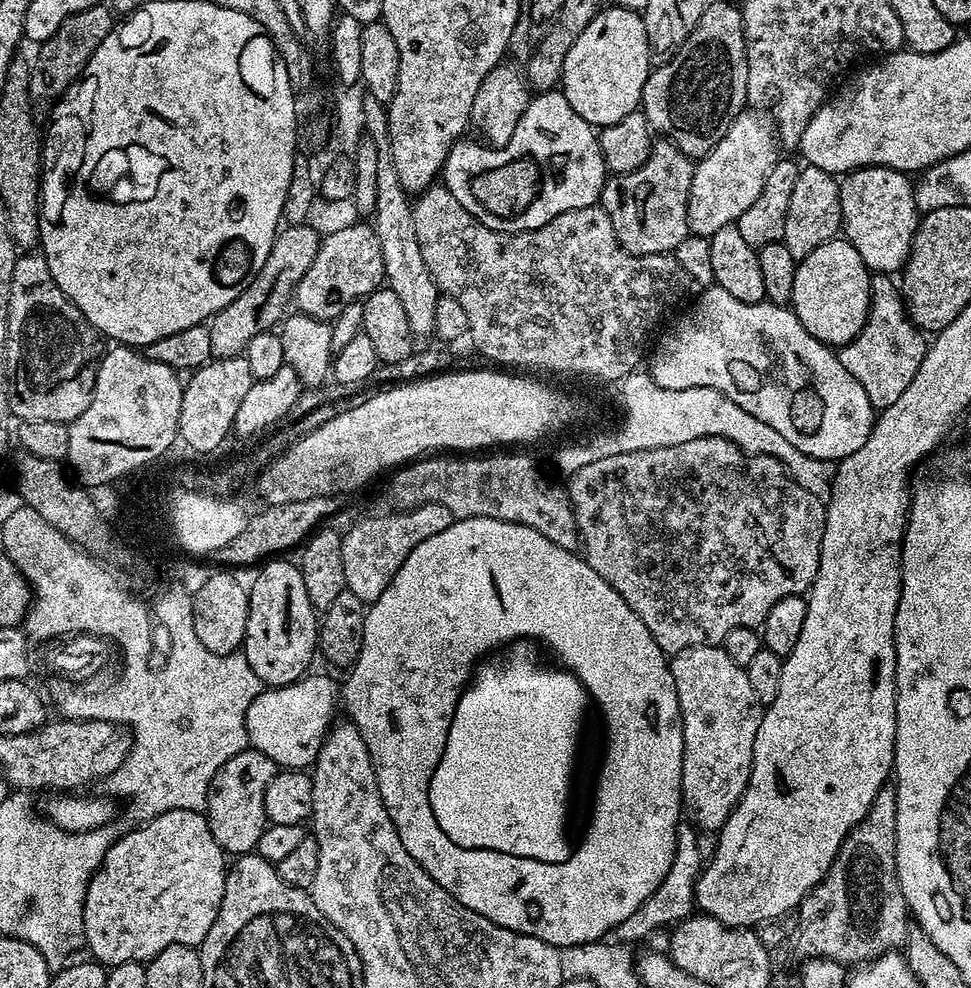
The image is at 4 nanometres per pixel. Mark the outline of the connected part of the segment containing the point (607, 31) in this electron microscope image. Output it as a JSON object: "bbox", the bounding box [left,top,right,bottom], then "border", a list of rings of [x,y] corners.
{"bbox":[559,6,650,129],"border":[[[604,6],[570,46],[559,87],[566,102],[574,106],[584,121],[597,129],[609,128],[641,107],[642,90],[650,71],[648,60],[650,53],[643,15],[635,8]]]}

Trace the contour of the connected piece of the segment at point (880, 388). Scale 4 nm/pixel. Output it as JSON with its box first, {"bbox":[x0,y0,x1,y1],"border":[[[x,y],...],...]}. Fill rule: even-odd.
{"bbox":[838,274,929,410],"border":[[[888,274],[872,276],[872,297],[864,328],[838,352],[842,366],[846,366],[858,382],[862,382],[866,398],[870,398],[873,408],[877,410],[894,406],[894,402],[902,398],[906,386],[914,382],[914,374],[918,374],[918,366],[922,366],[922,358],[929,346],[925,333],[908,316],[897,281],[895,284],[892,280],[895,279]]]}

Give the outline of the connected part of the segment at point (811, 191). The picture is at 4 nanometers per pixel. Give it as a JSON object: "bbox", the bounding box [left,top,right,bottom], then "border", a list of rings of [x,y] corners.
{"bbox":[783,164,842,262],"border":[[[808,164],[801,167],[798,182],[790,190],[790,206],[786,206],[786,230],[783,244],[797,262],[804,260],[818,246],[837,239],[842,225],[842,202],[840,201],[840,180],[835,175],[818,166]]]}

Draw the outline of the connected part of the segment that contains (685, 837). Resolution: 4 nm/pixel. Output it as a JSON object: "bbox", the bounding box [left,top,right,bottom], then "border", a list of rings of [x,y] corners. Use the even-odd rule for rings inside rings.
{"bbox":[614,822,704,944],"border":[[[688,822],[677,825],[675,834],[675,852],[670,870],[667,871],[666,878],[654,892],[626,920],[620,923],[614,930],[615,939],[623,944],[635,944],[634,942],[645,941],[656,929],[669,927],[687,919],[695,911],[696,882],[703,871],[704,861],[698,852],[697,831]]]}

